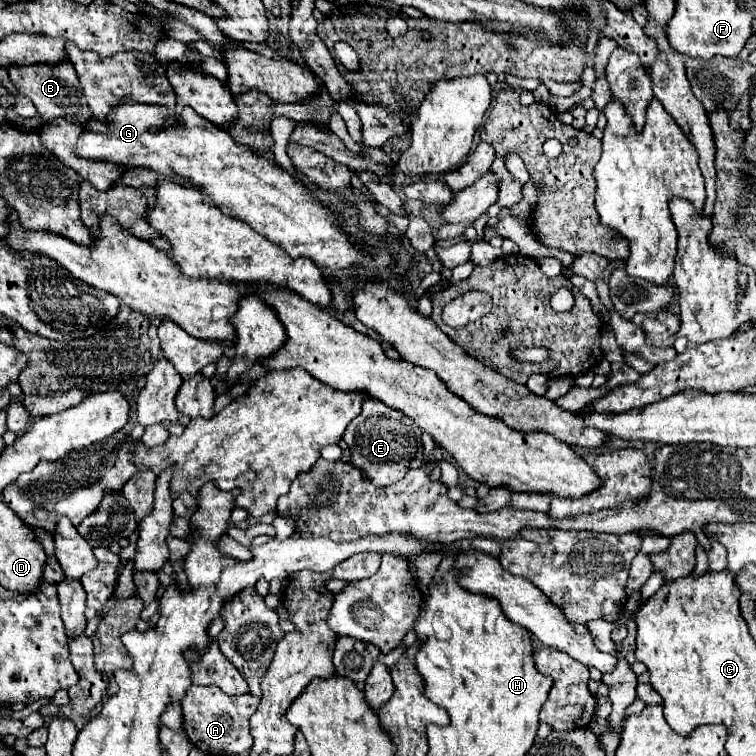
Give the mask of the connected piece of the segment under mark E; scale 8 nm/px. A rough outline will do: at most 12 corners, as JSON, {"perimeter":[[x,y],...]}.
{"perimeter":[[366,398],[342,440],[372,484],[390,486],[422,450],[420,428]]}

